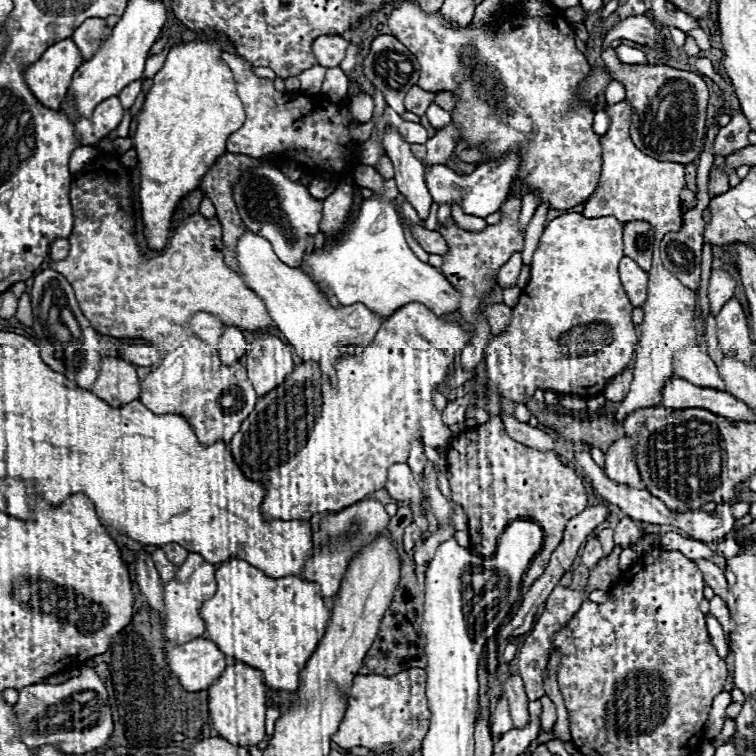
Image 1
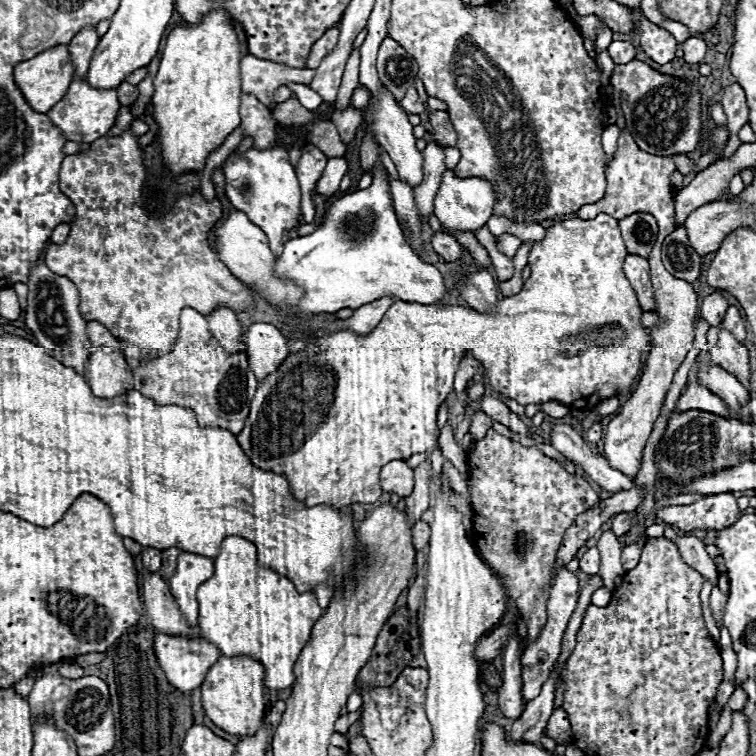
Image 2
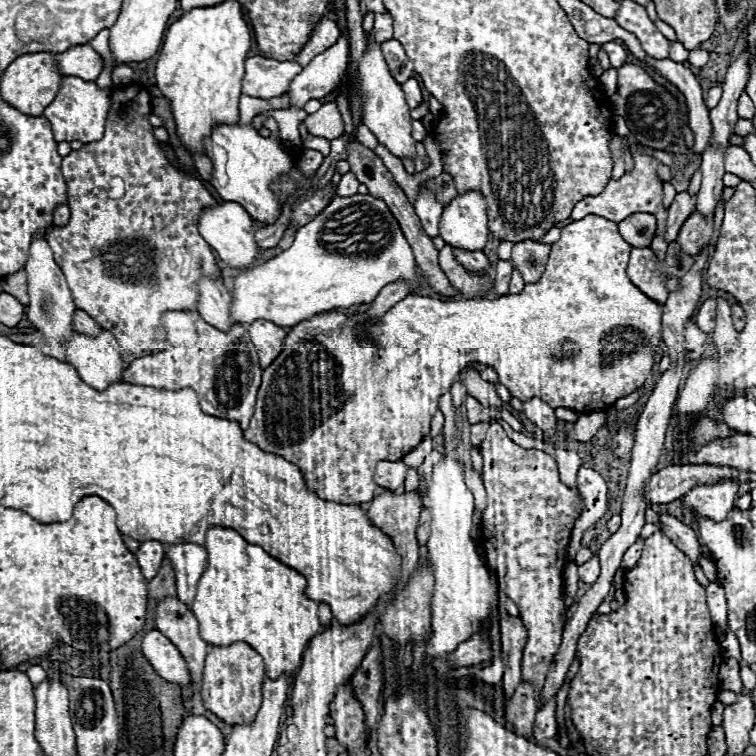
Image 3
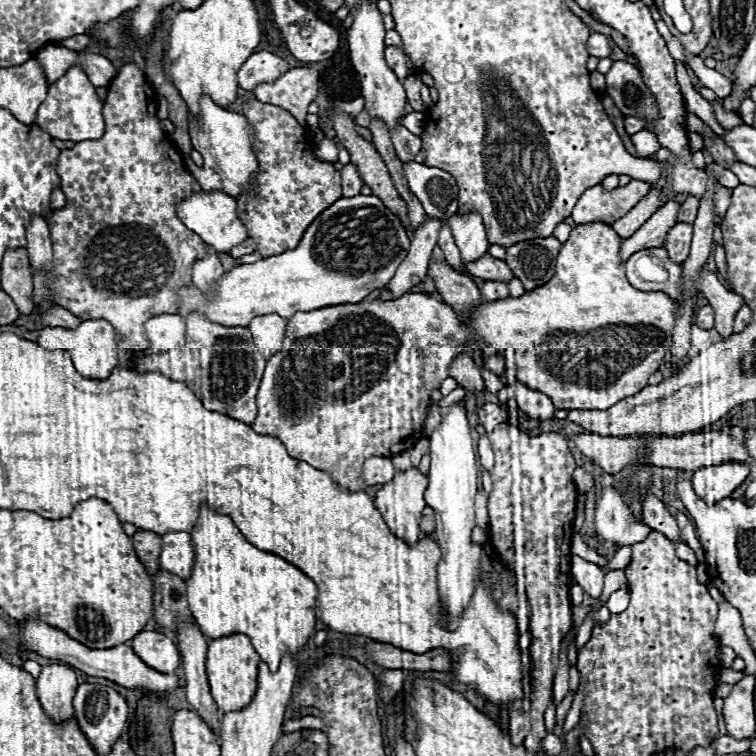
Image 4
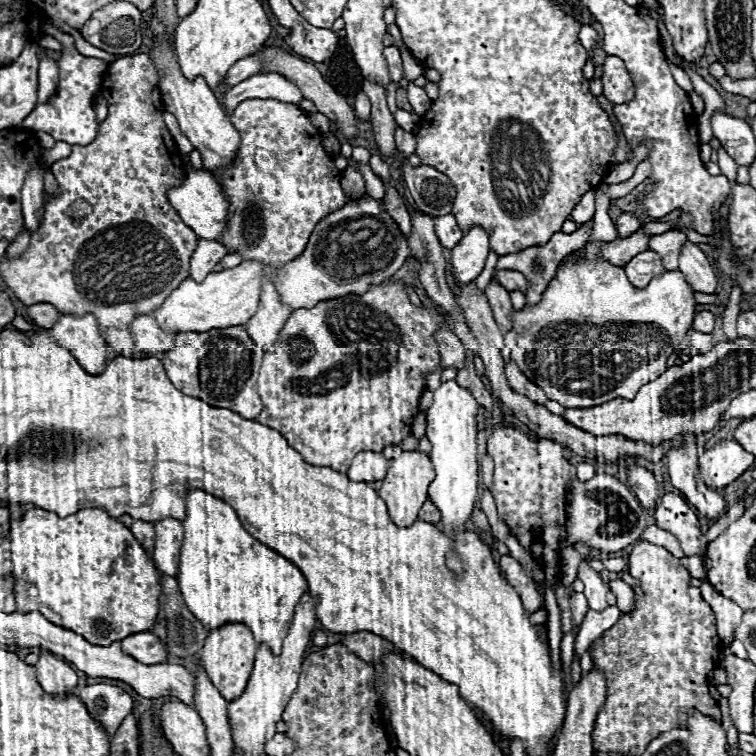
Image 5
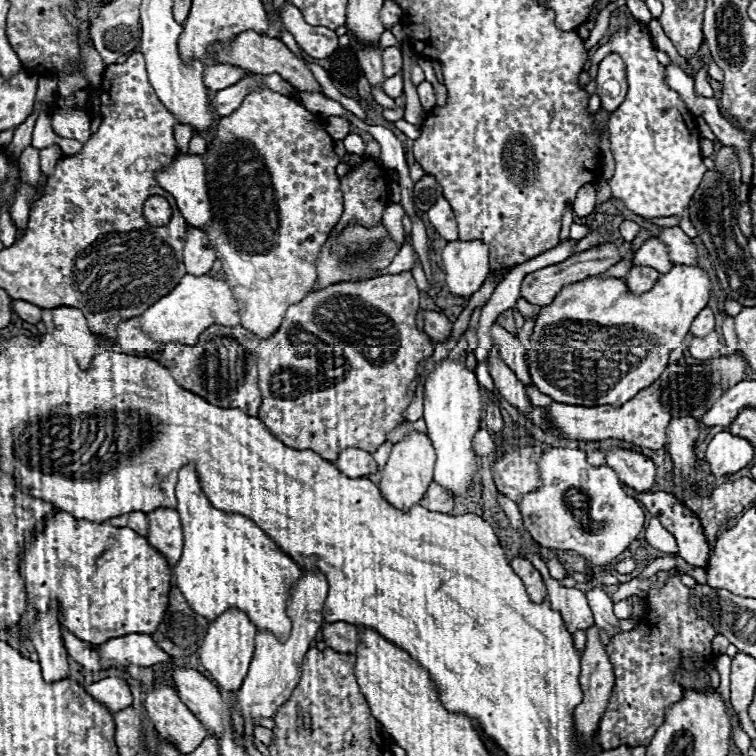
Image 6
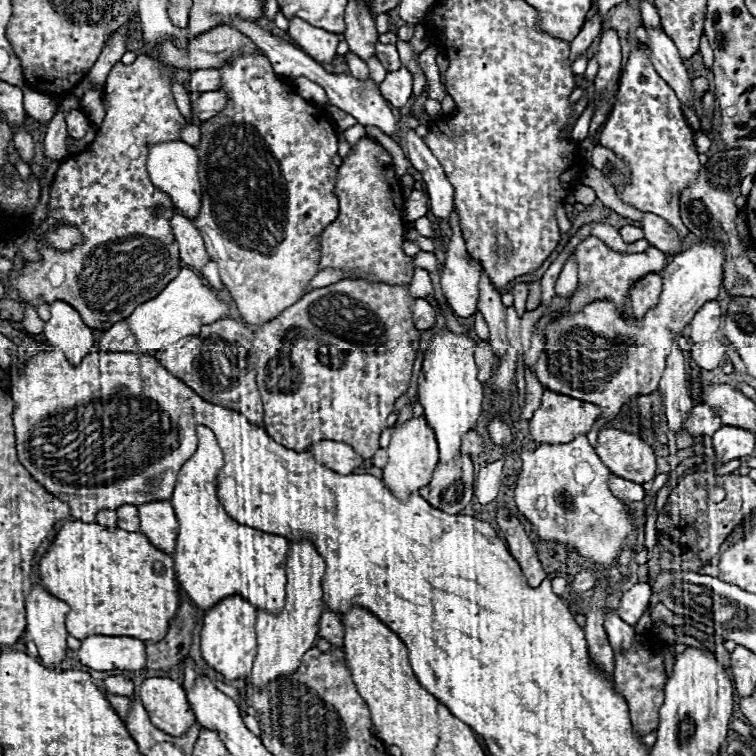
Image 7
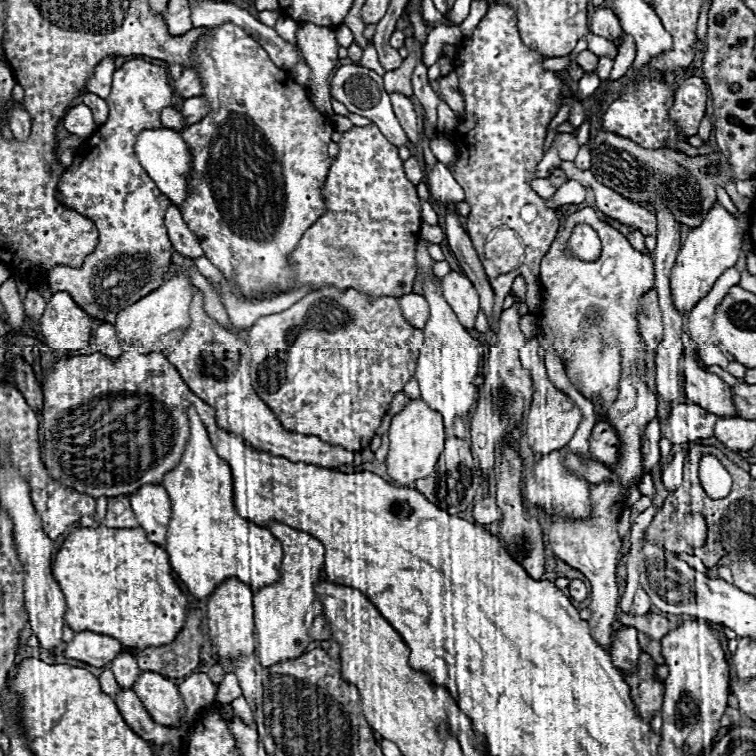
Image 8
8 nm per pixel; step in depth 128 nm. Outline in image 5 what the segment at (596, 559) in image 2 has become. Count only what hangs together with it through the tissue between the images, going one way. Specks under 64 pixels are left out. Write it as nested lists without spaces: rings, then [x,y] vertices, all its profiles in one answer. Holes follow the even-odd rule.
[[[586,562],[580,564],[580,570],[578,570],[578,578],[584,582],[584,596],[588,598],[588,606],[596,612],[602,612],[604,608],[608,608],[608,602],[606,602],[606,592],[608,592],[608,586],[600,580],[598,572],[594,572]]]

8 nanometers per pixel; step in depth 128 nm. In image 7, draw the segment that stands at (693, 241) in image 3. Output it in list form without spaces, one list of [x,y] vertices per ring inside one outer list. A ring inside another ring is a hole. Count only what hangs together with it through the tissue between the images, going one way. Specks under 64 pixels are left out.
[[[592,234],[586,236],[576,246],[574,256],[576,256],[576,266],[578,266],[578,290],[568,304],[568,312],[572,314],[580,312],[588,302],[594,302],[594,300],[608,300],[622,314],[628,304],[632,286],[640,278],[644,278],[644,274],[660,272],[666,264],[666,254],[656,250],[654,246],[650,246],[646,252],[618,252],[618,250],[608,248],[598,236],[592,236]]]

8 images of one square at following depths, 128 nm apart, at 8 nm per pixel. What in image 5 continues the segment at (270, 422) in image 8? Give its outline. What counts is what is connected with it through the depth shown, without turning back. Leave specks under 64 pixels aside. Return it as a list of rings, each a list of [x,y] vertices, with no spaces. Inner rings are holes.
[[[242,326],[212,328],[198,334],[178,334],[172,350],[164,352],[162,364],[168,378],[180,392],[200,398],[216,408],[228,408],[236,414],[242,414],[242,418],[254,420],[262,412],[262,402],[256,386],[262,360],[254,360],[254,354],[256,346]],[[358,452],[346,472],[354,482],[376,482],[388,472],[388,460],[378,452]]]

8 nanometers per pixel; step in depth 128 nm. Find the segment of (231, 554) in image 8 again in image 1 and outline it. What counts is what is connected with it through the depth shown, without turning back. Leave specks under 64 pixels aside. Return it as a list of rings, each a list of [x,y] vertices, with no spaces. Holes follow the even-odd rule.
[[[230,558],[228,562],[222,562],[216,568],[216,580],[216,592],[208,600],[204,600],[204,606],[200,608],[200,616],[206,622],[206,636],[212,642],[216,642],[226,656],[232,656],[238,662],[262,670],[268,688],[294,692],[300,684],[298,674],[304,668],[310,654],[314,652],[314,648],[318,646],[318,642],[322,640],[328,622],[330,610],[322,602],[320,588],[314,582],[306,582],[296,576],[270,578],[242,558]]]

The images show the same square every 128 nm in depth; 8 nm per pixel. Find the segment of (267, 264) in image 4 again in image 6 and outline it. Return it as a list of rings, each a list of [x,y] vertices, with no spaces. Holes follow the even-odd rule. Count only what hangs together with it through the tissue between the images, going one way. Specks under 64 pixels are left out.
[[[352,224],[340,234],[332,232],[328,236],[326,244],[320,248],[320,258],[316,262],[318,280],[316,280],[314,290],[320,290],[326,286],[344,282],[344,280],[350,280],[350,282],[364,280],[366,278],[364,274],[386,268],[392,262],[392,258],[398,254],[398,250],[400,250],[400,246],[394,244],[394,240],[388,236],[388,232],[382,224],[378,224],[374,228],[364,228],[364,226]],[[186,274],[172,292],[168,292],[164,298],[160,298],[156,304],[152,304],[144,314],[138,316],[140,326],[148,338],[152,338],[158,344],[168,342],[196,342],[196,338],[210,326],[210,324],[222,324],[222,326],[236,326],[238,320],[238,306],[232,296],[232,290],[226,280],[212,278],[208,274],[204,276],[192,276]]]

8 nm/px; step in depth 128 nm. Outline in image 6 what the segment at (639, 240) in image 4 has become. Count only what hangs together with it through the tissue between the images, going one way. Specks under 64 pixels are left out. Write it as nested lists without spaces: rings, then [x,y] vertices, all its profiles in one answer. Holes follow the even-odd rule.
[[[612,242],[600,244],[600,246],[592,248],[592,250],[584,250],[584,252],[576,254],[576,256],[572,256],[572,258],[566,258],[564,262],[560,262],[556,266],[546,266],[542,270],[526,274],[526,278],[522,280],[522,298],[528,300],[530,304],[536,304],[536,306],[548,306],[564,286],[568,286],[572,282],[580,282],[580,280],[584,280],[588,276],[598,276],[604,270],[608,270],[610,266],[614,266],[616,262],[620,262],[620,250]]]

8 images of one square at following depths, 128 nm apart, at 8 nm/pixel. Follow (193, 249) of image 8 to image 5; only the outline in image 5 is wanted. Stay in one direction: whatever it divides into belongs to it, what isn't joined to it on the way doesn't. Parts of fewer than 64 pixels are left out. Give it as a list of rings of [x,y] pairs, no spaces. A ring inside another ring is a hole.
[[[198,238],[198,246],[190,256],[190,278],[196,282],[202,282],[226,254],[232,254],[232,252],[220,242]]]

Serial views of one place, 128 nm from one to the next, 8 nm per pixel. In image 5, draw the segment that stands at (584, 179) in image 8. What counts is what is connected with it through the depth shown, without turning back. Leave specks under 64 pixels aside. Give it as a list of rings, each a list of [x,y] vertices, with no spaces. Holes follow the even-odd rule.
[[[684,242],[678,262],[680,262],[680,270],[686,274],[688,282],[696,292],[712,294],[716,290],[716,284],[718,284],[716,274],[708,264],[704,252],[698,248],[698,244]]]

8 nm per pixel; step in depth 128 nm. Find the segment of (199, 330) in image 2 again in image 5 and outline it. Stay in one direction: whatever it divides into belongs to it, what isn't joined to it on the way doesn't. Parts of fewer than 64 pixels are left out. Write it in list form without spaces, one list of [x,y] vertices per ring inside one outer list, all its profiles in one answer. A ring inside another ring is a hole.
[[[142,314],[138,318],[134,318],[132,326],[132,340],[134,344],[144,350],[144,352],[162,352],[162,350],[168,350],[172,348],[174,340],[176,340],[176,334],[168,334],[164,332],[158,322],[148,316],[148,314]]]

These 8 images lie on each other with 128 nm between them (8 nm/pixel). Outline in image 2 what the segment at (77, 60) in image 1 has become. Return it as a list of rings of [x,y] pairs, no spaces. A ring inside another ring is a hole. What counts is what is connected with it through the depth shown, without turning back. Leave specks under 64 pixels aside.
[[[56,46],[36,54],[30,60],[18,62],[14,68],[14,80],[32,110],[48,112],[56,102],[60,102],[60,98],[64,96],[64,90],[68,90],[70,82],[74,80],[74,68],[70,62],[68,46]]]

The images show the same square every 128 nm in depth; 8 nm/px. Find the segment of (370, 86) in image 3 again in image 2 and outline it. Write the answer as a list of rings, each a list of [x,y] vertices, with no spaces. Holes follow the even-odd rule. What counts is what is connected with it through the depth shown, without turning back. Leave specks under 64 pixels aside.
[[[380,86],[380,94],[376,96],[376,106],[374,106],[374,120],[372,120],[376,142],[394,160],[400,180],[408,182],[410,186],[418,186],[422,182],[422,152],[416,148],[416,138],[412,134],[412,128],[414,126],[410,124],[408,114],[400,108],[396,98],[392,98],[392,92],[386,86]]]

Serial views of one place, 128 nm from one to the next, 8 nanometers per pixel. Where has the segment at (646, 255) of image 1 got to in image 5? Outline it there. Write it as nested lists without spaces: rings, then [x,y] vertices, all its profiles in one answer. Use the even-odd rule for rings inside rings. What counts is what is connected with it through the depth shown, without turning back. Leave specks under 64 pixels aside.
[[[622,214],[618,220],[616,220],[616,230],[618,230],[618,236],[620,238],[628,238],[628,234],[634,234],[636,230],[640,230],[640,222],[638,218],[634,218],[632,214]]]

